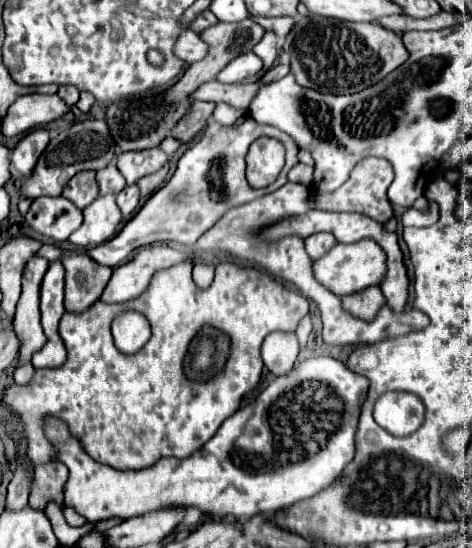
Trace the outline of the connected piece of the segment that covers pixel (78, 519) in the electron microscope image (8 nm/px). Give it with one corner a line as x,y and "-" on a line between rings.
62,507
62,509
64,509
64,515
68,519
68,525
72,525
72,527
86,525
86,519
82,519
82,515
74,507

